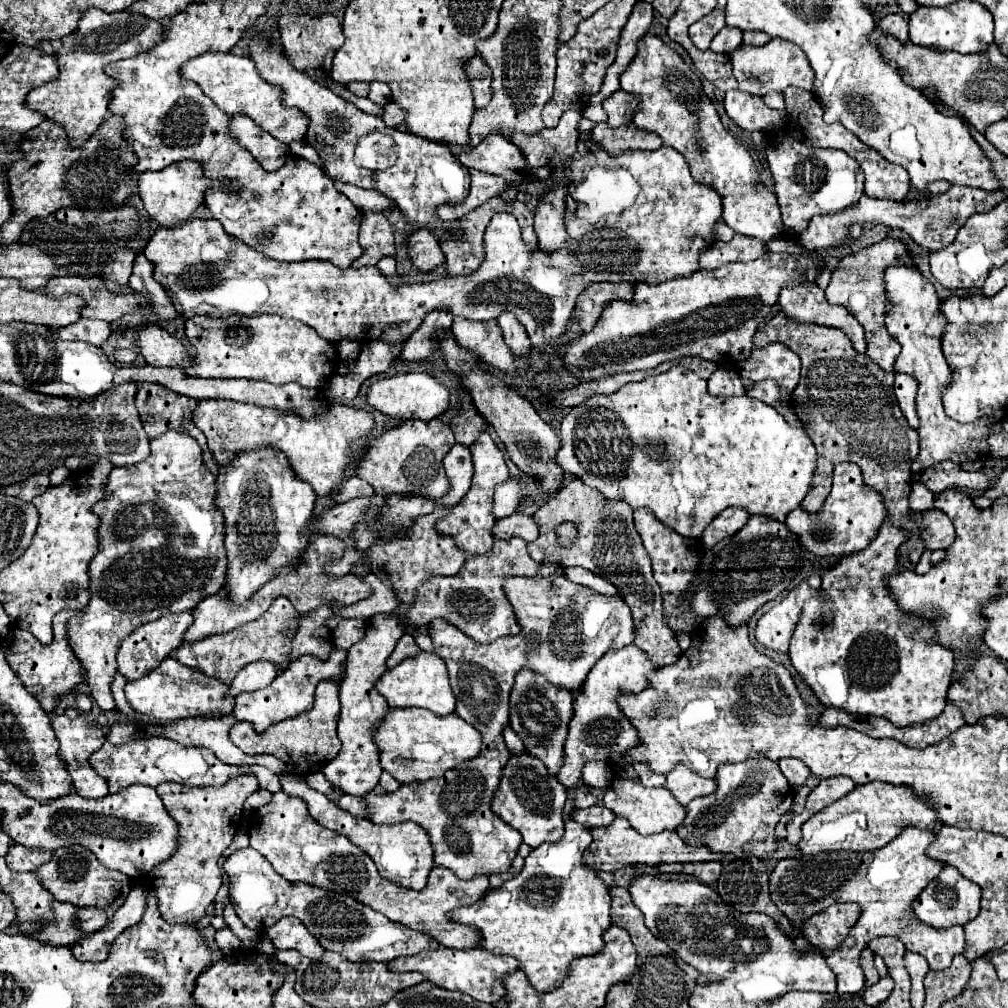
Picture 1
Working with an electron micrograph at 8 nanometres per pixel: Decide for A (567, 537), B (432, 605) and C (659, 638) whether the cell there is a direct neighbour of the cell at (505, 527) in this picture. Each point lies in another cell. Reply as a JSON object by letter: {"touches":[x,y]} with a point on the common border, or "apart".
{"A":"apart","B":{"touches":[513,536]},"C":{"touches":[538,529]}}

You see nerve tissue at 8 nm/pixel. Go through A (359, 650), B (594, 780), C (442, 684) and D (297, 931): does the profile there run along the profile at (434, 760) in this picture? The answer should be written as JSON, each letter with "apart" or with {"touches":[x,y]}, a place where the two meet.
{"A":{"touches":[377,743]},"B":"apart","C":{"touches":[424,709]},"D":"apart"}

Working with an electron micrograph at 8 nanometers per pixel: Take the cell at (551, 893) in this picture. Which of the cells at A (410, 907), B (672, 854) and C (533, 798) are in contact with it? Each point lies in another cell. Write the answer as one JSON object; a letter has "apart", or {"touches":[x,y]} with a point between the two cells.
{"A":{"touches":[469,924]},"B":{"touches":[586,850]},"C":{"touches":[553,841]}}

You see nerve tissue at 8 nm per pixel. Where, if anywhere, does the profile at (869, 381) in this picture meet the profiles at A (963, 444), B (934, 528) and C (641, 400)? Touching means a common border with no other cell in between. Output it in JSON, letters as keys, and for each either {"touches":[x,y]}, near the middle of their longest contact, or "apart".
{"A":{"touches":[916,456]},"B":{"touches":[920,529]},"C":{"touches":[815,465]}}

